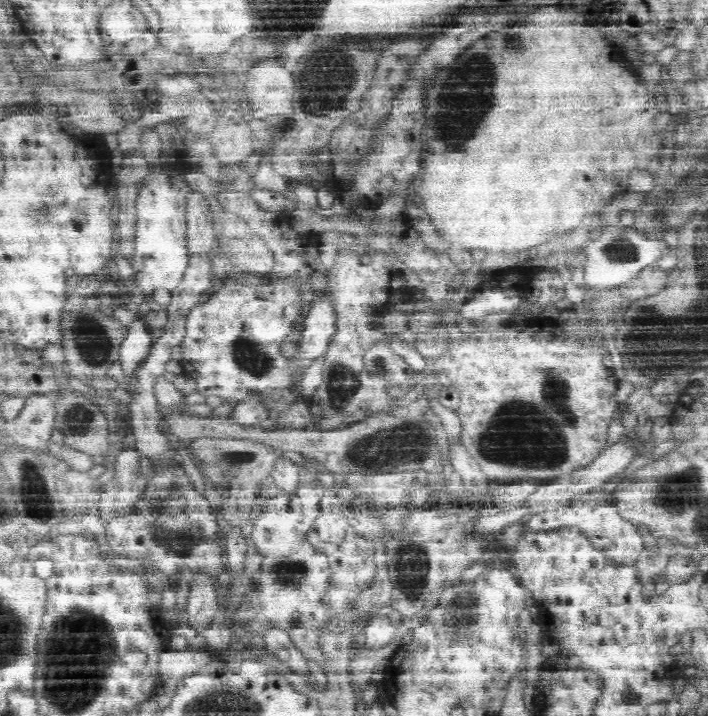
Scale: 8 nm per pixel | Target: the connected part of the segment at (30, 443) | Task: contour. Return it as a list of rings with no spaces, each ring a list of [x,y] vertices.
[[[63,378],[53,392],[30,395],[26,408],[16,418],[5,422],[3,427],[6,431],[10,430],[8,434],[12,434],[14,442],[18,442],[22,449],[40,453],[48,452],[48,442],[56,418],[54,402],[65,380]]]

